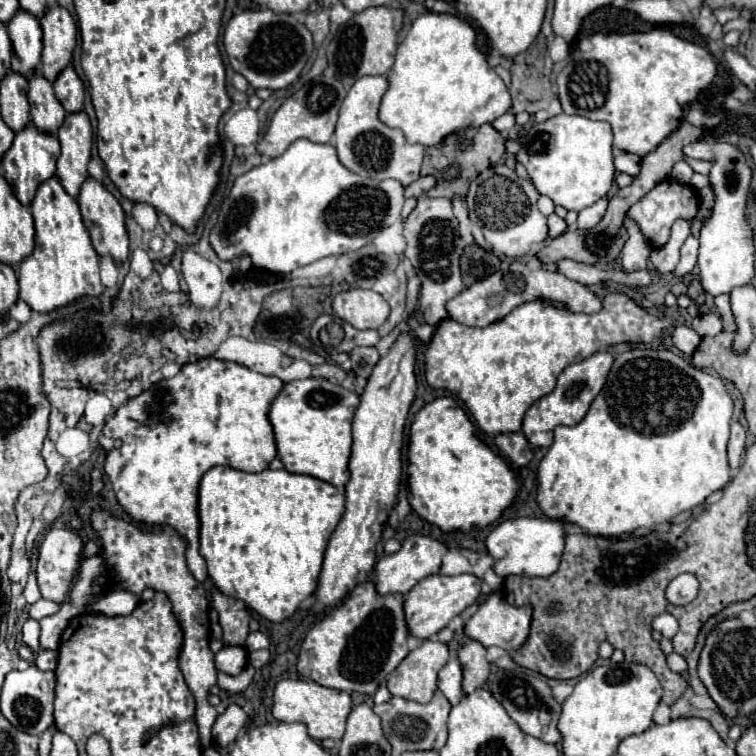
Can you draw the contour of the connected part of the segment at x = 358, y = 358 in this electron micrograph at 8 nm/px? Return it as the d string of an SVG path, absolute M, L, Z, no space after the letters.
M354 347L350 351L350 361L352 361L352 373L358 377L370 377L374 365L378 363L380 355L374 347Z

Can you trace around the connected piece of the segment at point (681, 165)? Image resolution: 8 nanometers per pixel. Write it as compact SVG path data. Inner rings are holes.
M678 161L672 169L672 179L678 181L678 183L684 183L688 185L690 179L692 179L692 167L686 163L686 161Z

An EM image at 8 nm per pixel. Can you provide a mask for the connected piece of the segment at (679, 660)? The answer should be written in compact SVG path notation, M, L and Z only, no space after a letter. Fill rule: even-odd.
M670 653L670 655L666 655L666 663L668 663L668 667L670 667L672 671L676 671L676 673L684 673L684 671L688 669L684 657L680 657L678 653Z

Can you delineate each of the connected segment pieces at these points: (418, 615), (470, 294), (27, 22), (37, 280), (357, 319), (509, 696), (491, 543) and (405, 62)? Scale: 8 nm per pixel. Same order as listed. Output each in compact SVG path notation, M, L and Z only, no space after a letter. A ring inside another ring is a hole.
M470 573L454 575L454 577L430 575L422 579L410 593L406 593L406 599L404 599L404 611L406 611L410 633L420 639L430 639L434 633L444 629L452 617L460 615L468 605L476 603L480 593L482 593L482 579Z
M514 261L510 265L508 273L496 271L494 275L472 283L468 289L464 289L456 297L452 297L446 303L446 309L448 309L450 319L454 319L458 323L472 325L472 327L488 327L490 323L504 319L514 307L518 307L526 301L534 301L534 299L552 301L570 311L576 311L576 313L598 313L602 309L602 301L588 287L584 287L556 271L546 271L546 269L532 271L520 261Z
M18 11L12 21L8 21L8 35L12 41L12 71L22 73L30 79L40 67L42 55L42 27L40 21L26 11Z
M50 177L40 185L30 211L36 227L36 247L34 253L18 267L20 299L38 313L50 313L86 295L102 295L104 287L100 283L98 253L94 253L90 233L82 223L76 199L64 191L64 187L58 183L58 177Z
M350 289L334 297L332 309L342 321L356 329L378 329L390 313L390 305L384 297L370 289Z
M500 669L488 689L504 705L508 715L520 725L520 729L524 733L528 733L536 739L542 739L546 743L558 743L562 739L562 735L556 727L562 705L552 697L552 691L542 677L538 677L534 673L528 673L524 669L514 669L514 671Z
M516 517L500 523L486 539L488 553L496 559L494 571L500 577L508 575L528 575L528 577L548 577L558 569L564 551L566 523L562 519L550 517Z
M424 13L414 19L406 39L398 45L396 63L392 67L392 77L388 77L388 83L390 87L380 105L380 121L388 127L402 129L404 137L410 143L420 143L424 147L438 145L446 135L470 125L492 123L512 105L504 81L488 65L486 55L476 47L474 27L466 19L450 13Z

